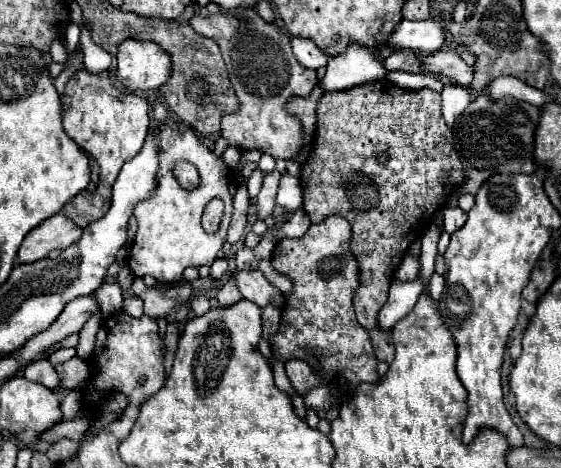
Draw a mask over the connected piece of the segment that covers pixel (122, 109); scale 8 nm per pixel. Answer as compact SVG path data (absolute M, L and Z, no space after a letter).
M86 68L76 70L66 82L64 90L64 130L66 134L84 148L100 166L98 188L88 196L76 196L64 206L64 214L72 218L80 228L86 228L90 222L102 218L110 208L112 184L124 162L134 158L144 144L144 138L150 128L150 104L146 98L136 94L126 94L116 88L108 70L100 74L90 74Z

